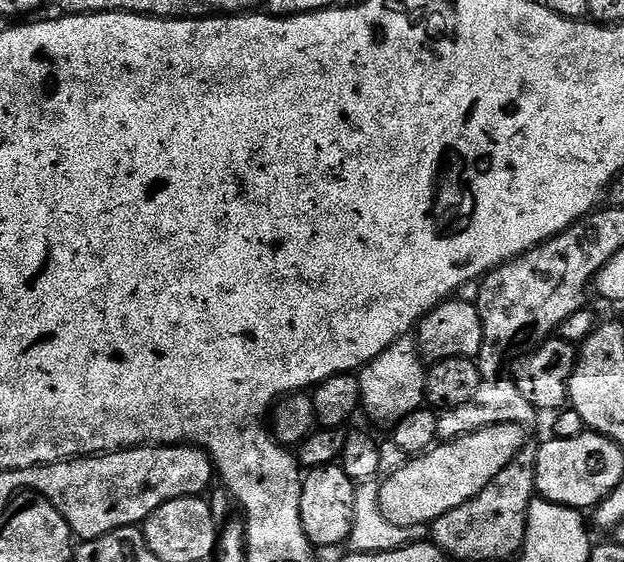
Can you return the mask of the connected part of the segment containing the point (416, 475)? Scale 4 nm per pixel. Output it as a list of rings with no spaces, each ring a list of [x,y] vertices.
[[[492,425],[474,433],[456,437],[453,441],[441,441],[428,453],[414,456],[401,465],[385,482],[379,485],[381,513],[395,527],[412,530],[413,525],[425,525],[439,520],[447,511],[463,507],[487,483],[503,471],[526,448],[524,425]]]

